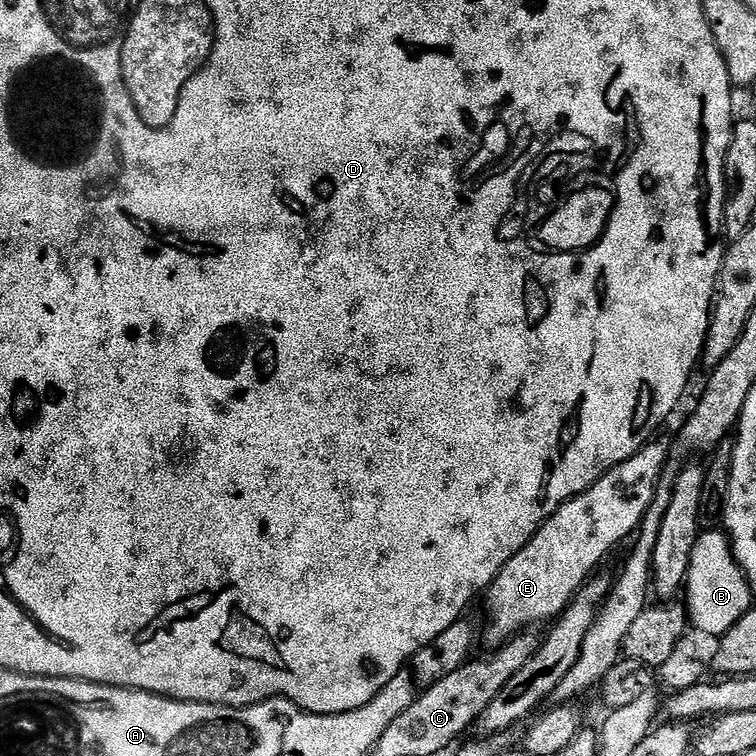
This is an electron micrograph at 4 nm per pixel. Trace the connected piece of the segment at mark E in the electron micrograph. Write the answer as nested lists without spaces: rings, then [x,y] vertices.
[[[656,443],[645,444],[626,462],[611,468],[597,484],[590,486],[582,495],[567,500],[537,530],[532,541],[522,550],[518,550],[518,554],[514,554],[510,562],[506,562],[506,566],[498,573],[486,593],[488,625],[482,628],[483,639],[485,636],[492,646],[499,646],[508,643],[513,636],[519,636],[521,632],[536,626],[532,624],[540,624],[543,620],[555,621],[568,609],[568,603],[576,597],[578,589],[584,587],[599,569],[596,567],[607,558],[608,551],[639,529],[646,510],[650,510],[654,502],[661,480],[666,476],[664,467],[668,464],[668,448],[664,444]]]

